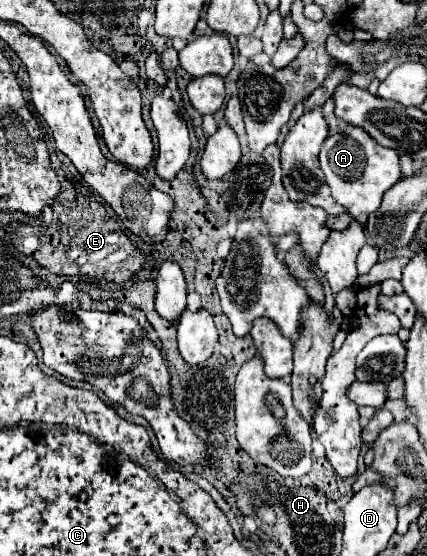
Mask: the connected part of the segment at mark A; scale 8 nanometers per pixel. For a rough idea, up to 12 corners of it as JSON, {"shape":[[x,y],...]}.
{"shape":[[364,129],[332,135],[332,197],[366,225],[402,179],[398,153]]}

